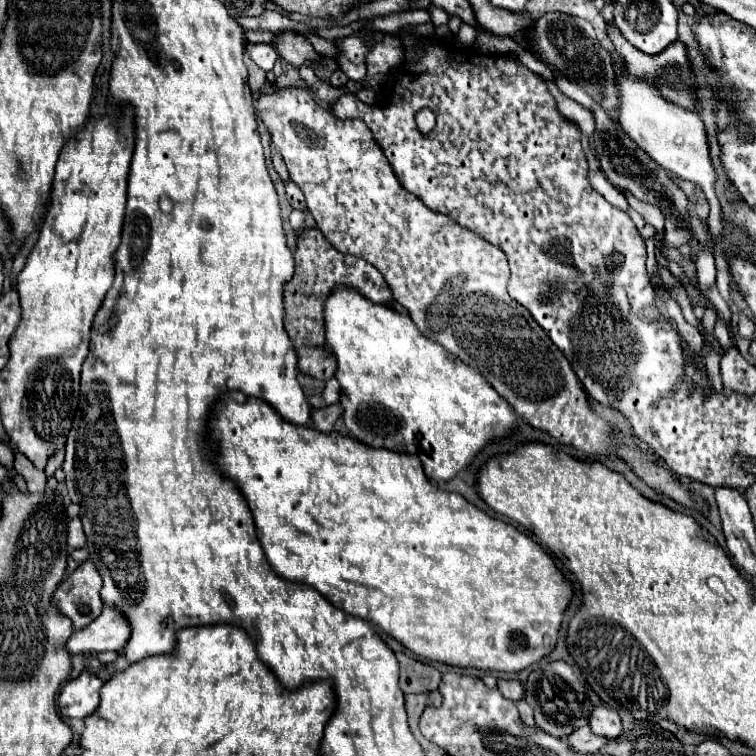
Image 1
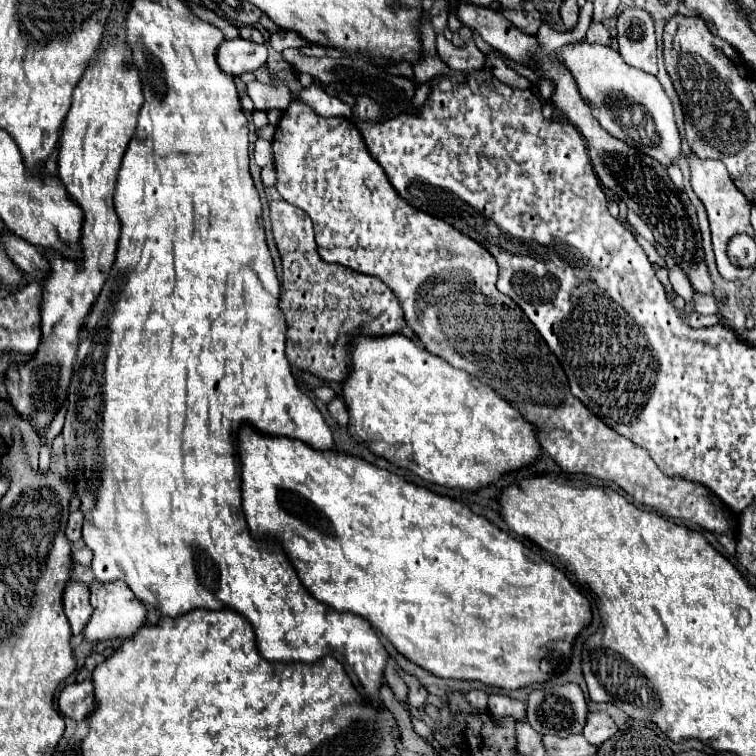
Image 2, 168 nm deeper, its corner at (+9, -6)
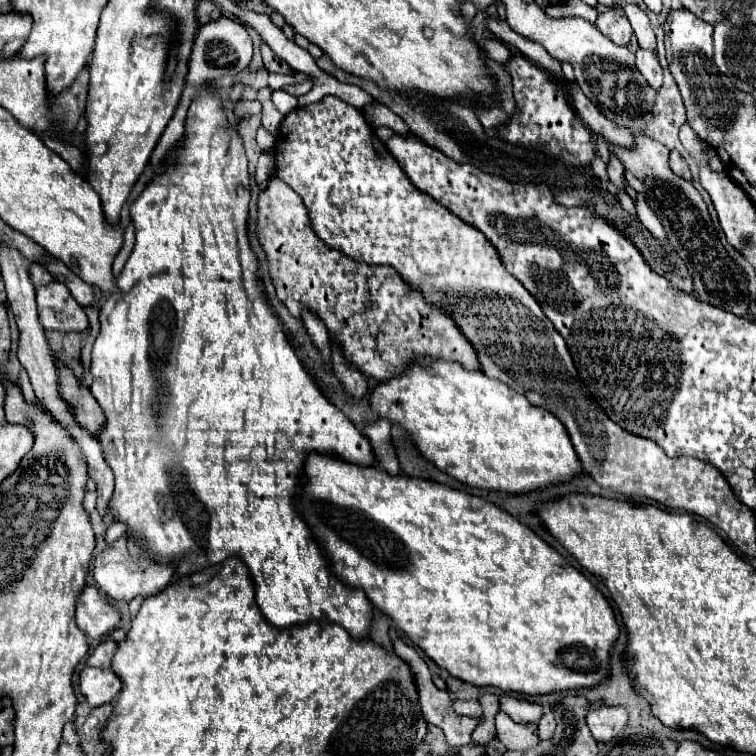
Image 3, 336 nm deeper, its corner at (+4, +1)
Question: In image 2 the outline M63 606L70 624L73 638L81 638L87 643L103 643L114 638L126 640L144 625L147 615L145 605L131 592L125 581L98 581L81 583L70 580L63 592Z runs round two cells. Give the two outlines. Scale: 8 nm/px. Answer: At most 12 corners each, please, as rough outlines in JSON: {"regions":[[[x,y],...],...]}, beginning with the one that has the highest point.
{"regions":[[[70,580],[62,600],[72,636],[93,614],[88,583]],[[125,581],[88,585],[87,643],[126,640],[144,625],[145,605]]]}

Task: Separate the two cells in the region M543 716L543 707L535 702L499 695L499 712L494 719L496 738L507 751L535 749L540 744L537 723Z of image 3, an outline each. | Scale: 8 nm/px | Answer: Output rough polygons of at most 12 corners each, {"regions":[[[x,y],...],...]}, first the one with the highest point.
{"regions":[[[499,695],[499,712],[513,722],[538,723],[543,707]],[[494,719],[496,738],[507,751],[535,749],[537,723]]]}

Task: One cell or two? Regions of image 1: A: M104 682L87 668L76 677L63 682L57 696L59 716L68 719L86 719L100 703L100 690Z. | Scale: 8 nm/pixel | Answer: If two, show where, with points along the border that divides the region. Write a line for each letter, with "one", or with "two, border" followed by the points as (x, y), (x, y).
A: one

